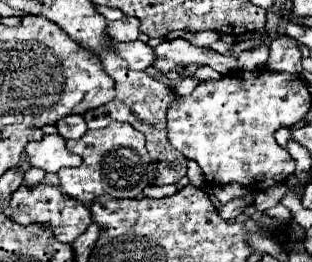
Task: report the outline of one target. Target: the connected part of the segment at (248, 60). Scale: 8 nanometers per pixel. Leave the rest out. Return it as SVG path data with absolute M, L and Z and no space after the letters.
M262 43L258 49L244 51L238 57L238 71L260 71L264 69L264 63L268 59L268 45Z

